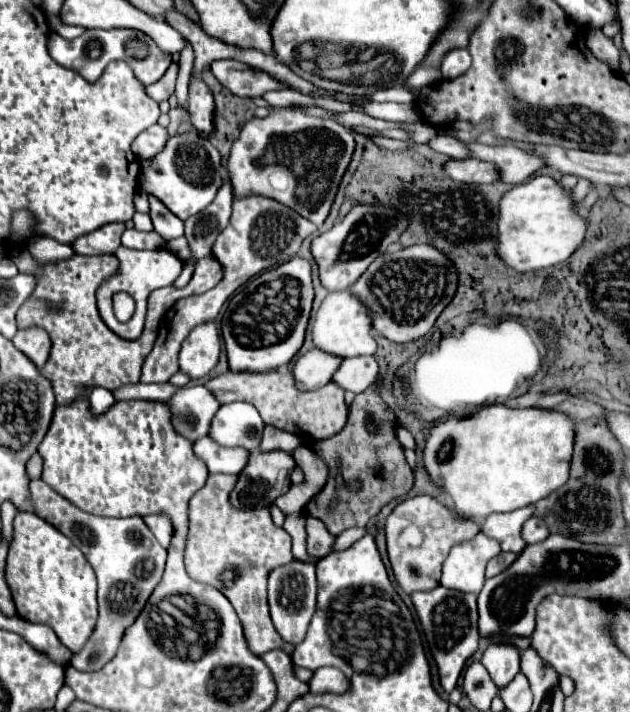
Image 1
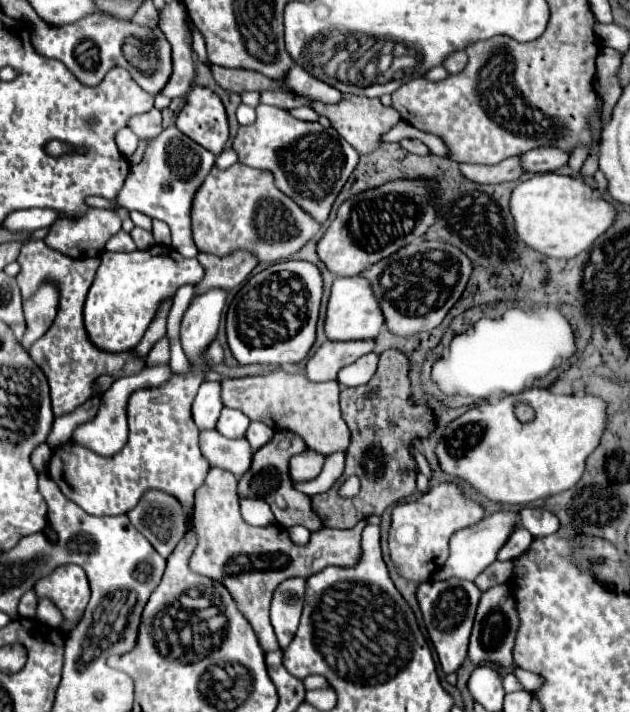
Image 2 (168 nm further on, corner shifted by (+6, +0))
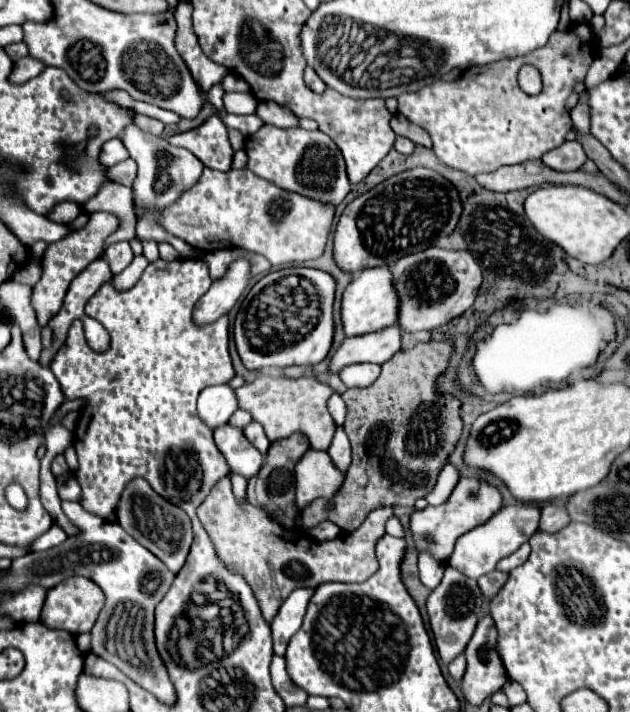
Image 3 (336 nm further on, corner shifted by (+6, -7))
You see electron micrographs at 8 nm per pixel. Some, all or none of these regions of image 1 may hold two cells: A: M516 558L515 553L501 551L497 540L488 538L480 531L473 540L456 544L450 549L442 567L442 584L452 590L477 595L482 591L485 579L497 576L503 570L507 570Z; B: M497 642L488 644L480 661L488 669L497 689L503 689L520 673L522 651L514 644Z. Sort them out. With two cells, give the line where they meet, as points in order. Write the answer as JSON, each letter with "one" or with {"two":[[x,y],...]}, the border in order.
{"A":{"two":[[501,551],[485,564],[485,578]]},"B":"one"}

